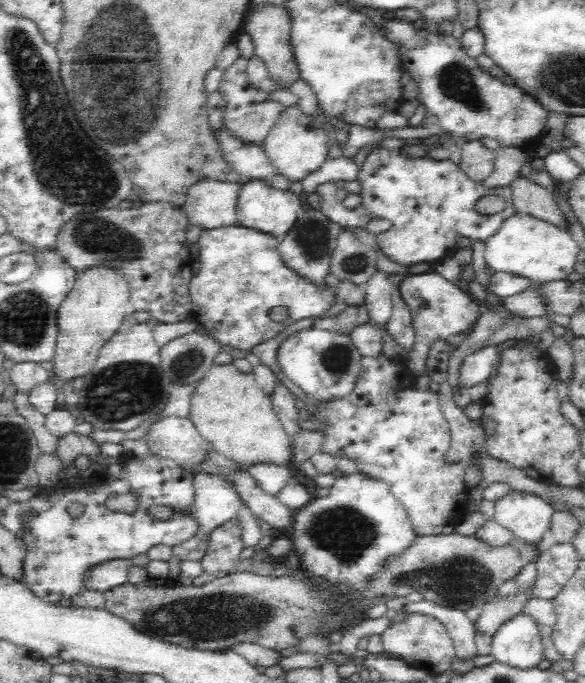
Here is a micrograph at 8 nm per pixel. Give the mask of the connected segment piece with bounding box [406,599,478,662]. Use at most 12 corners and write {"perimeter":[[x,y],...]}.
{"perimeter":[[423,599],[408,601],[406,612],[432,615],[450,633],[455,657],[478,656],[473,622],[466,611]]}

